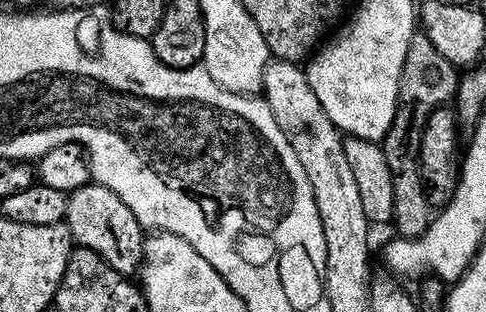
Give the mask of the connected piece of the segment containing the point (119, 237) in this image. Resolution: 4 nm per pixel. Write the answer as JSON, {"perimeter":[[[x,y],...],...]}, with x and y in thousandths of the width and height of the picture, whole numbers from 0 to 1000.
{"perimeter":[[[189,577],[140,612],[140,628],[132,715],[146,744],[152,779],[171,795],[187,795],[187,808],[212,821],[212,833],[228,846],[237,872],[259,885],[280,881],[290,846],[294,728],[278,679],[270,679],[270,667],[261,667],[261,654],[253,654],[253,641],[245,641],[228,603]]]}

